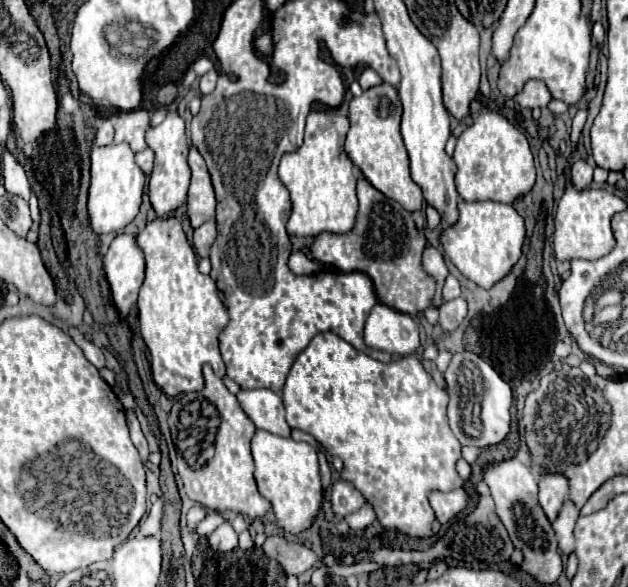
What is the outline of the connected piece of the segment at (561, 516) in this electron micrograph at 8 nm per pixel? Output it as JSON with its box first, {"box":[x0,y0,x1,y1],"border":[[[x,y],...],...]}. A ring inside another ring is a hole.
{"box":[552,498,580,554],"border":[[[568,498],[562,506],[562,510],[558,512],[558,518],[552,522],[554,532],[558,536],[558,546],[564,554],[570,554],[574,550],[574,524],[580,516],[580,510],[576,508],[576,504],[572,504],[572,500]]]}

